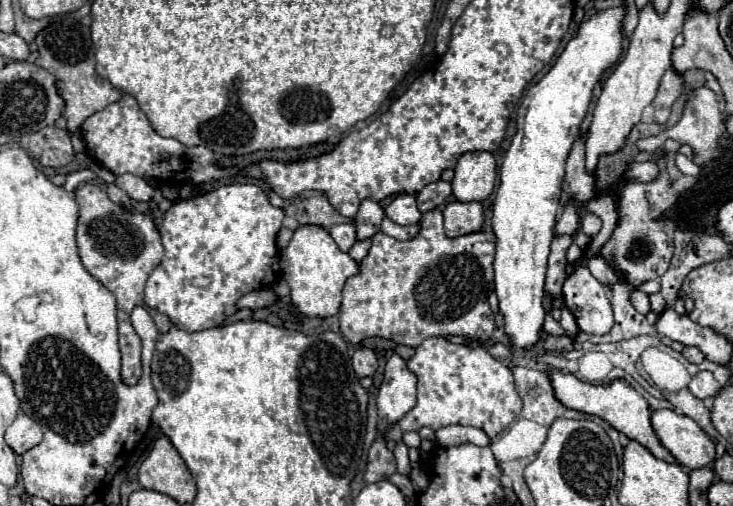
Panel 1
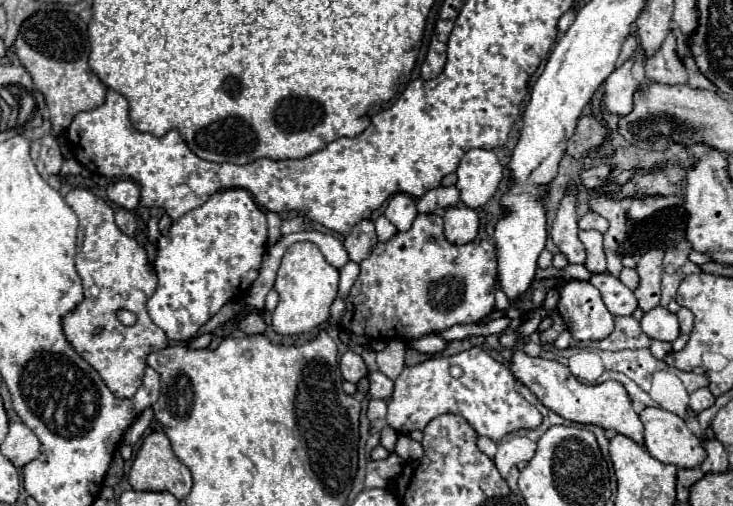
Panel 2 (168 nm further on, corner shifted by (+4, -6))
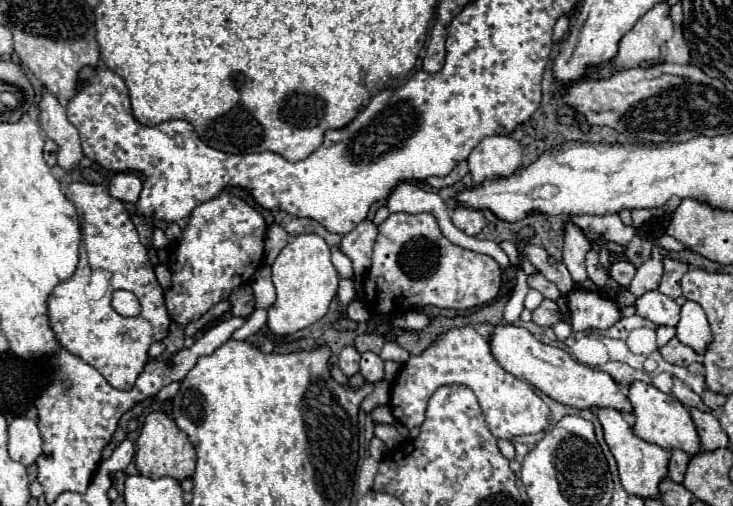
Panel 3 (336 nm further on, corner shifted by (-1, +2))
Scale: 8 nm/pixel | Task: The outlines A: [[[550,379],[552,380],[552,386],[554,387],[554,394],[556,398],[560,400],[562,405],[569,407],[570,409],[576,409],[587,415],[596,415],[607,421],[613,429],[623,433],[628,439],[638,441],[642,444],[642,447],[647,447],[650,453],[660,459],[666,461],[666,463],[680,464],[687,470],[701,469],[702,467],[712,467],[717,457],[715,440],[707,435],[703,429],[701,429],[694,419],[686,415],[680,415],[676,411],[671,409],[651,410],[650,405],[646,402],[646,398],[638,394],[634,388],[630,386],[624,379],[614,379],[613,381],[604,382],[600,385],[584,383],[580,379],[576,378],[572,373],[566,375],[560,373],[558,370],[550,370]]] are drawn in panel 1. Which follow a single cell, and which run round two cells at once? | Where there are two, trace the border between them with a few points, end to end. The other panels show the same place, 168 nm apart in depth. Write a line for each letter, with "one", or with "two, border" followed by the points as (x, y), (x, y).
A: two, border (652, 410), (650, 415), (651, 427), (659, 442), (678, 463)

